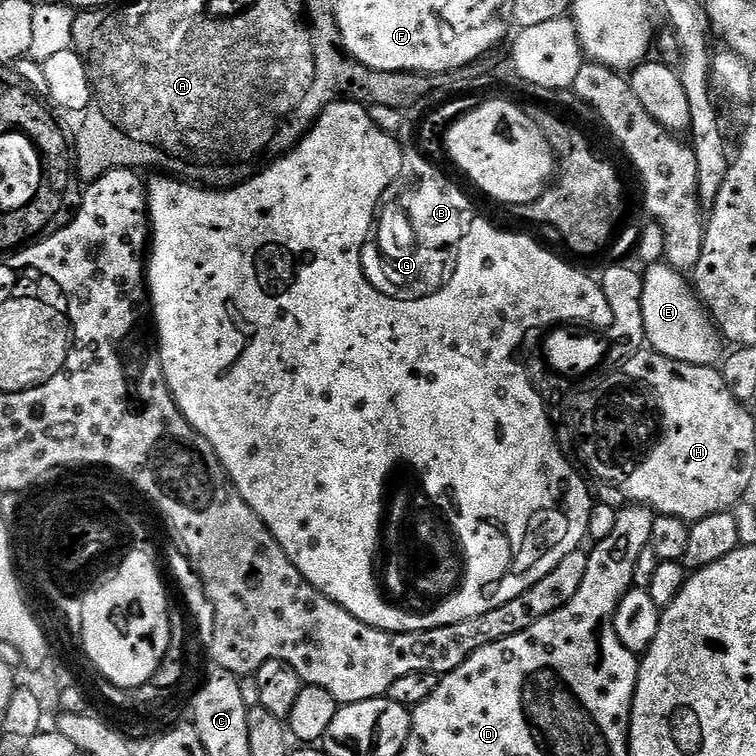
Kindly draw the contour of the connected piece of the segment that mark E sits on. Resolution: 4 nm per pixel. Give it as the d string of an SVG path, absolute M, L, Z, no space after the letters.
M667 262L655 263L647 271L643 273L639 295L644 323L643 339L648 340L647 347L678 362L715 365L722 356L722 337L685 273Z

